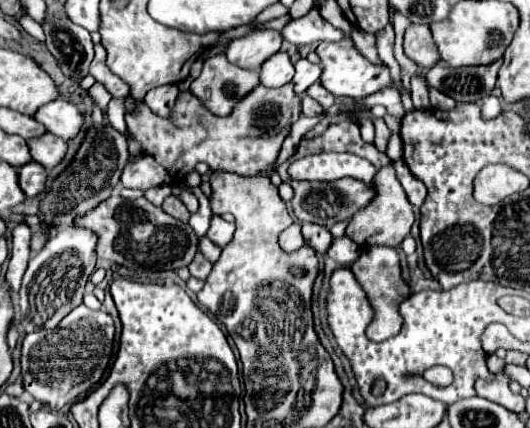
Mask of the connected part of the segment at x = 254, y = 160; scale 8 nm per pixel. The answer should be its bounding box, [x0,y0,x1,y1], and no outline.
[121,82,301,190]

